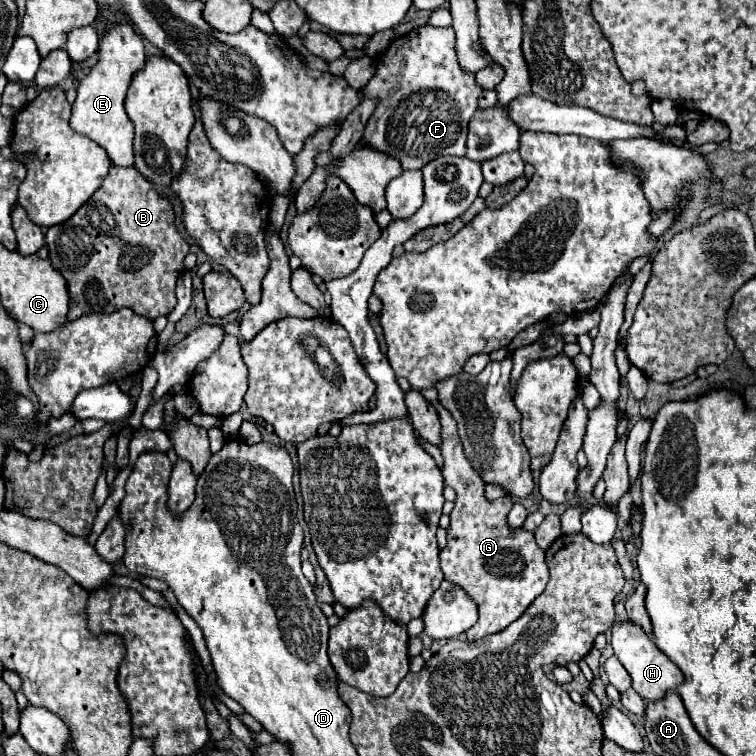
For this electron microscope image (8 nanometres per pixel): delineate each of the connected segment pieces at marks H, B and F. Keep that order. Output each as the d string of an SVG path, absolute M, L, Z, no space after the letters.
M616 621L612 625L612 639L610 639L616 657L620 659L620 663L626 667L626 671L632 677L632 687L634 691L644 699L644 701L656 701L662 699L664 693L668 689L676 689L680 679L682 679L682 671L664 655L658 651L656 643L644 633L644 629L634 623L634 621Z
M110 167L110 171L104 177L100 189L68 221L64 221L60 225L54 225L54 227L50 227L46 231L46 245L50 249L50 263L68 281L68 291L70 291L70 313L68 313L68 319L78 319L78 317L82 317L86 313L114 313L114 311L118 311L122 307L130 307L130 309L134 309L136 313L140 313L140 315L144 315L148 319L156 319L160 315L168 315L176 307L174 287L176 287L176 281L178 281L180 273L184 271L184 257L190 251L188 239L176 227L176 215L174 215L172 201L168 197L164 197L158 189L154 189L134 167Z
M424 25L412 29L390 43L378 59L376 75L362 89L364 97L380 101L368 121L362 143L396 155L402 169L422 169L440 155L466 155L468 121L478 109L482 87L476 87L474 75L460 71L454 43L452 27L436 29Z

